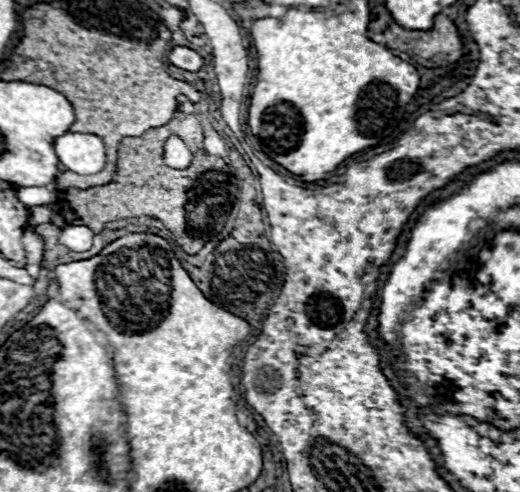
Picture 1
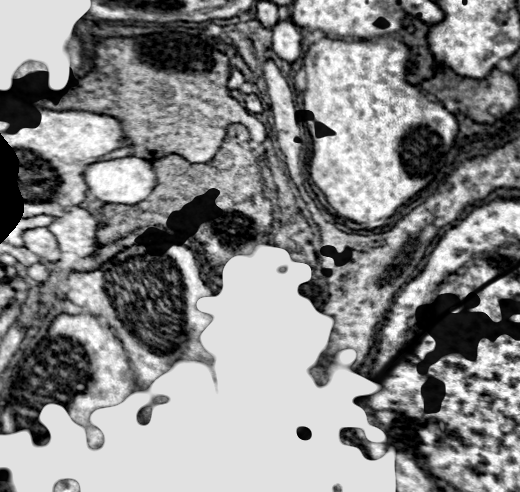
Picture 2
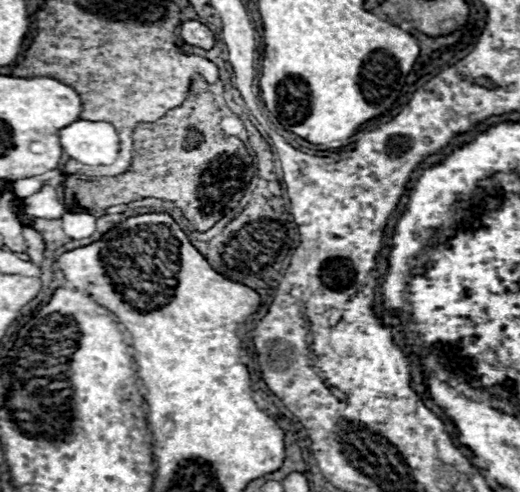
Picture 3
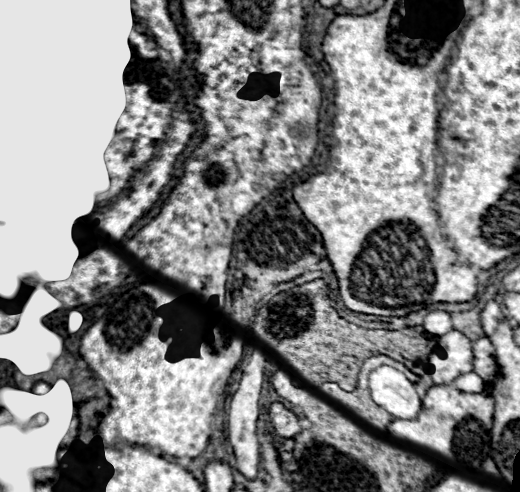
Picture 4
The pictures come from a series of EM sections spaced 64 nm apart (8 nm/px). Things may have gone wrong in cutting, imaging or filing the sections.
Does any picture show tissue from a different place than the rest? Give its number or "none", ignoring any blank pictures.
none

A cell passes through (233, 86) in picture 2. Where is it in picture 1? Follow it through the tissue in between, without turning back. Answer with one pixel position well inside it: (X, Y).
(183, 58)

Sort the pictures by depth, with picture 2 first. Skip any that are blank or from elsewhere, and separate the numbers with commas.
2, 4, 3, 1

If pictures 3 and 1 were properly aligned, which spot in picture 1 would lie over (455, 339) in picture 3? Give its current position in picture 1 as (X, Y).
(432, 379)

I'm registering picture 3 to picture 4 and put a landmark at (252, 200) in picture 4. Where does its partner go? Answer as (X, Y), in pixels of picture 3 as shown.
(292, 267)

